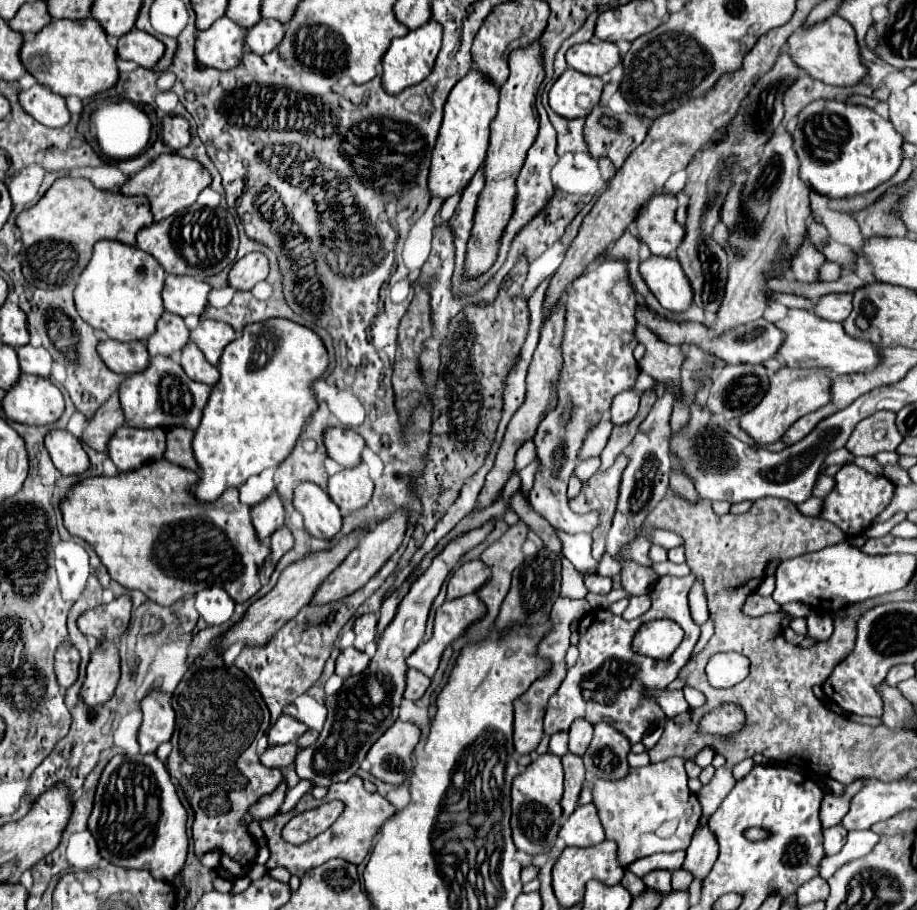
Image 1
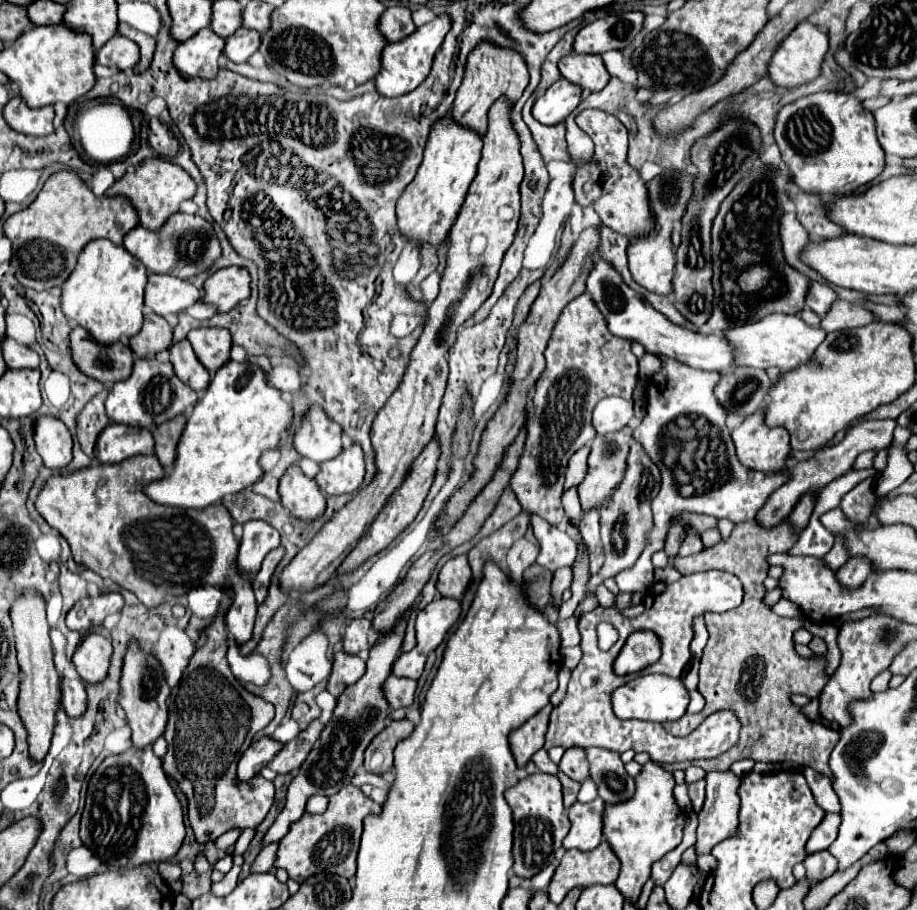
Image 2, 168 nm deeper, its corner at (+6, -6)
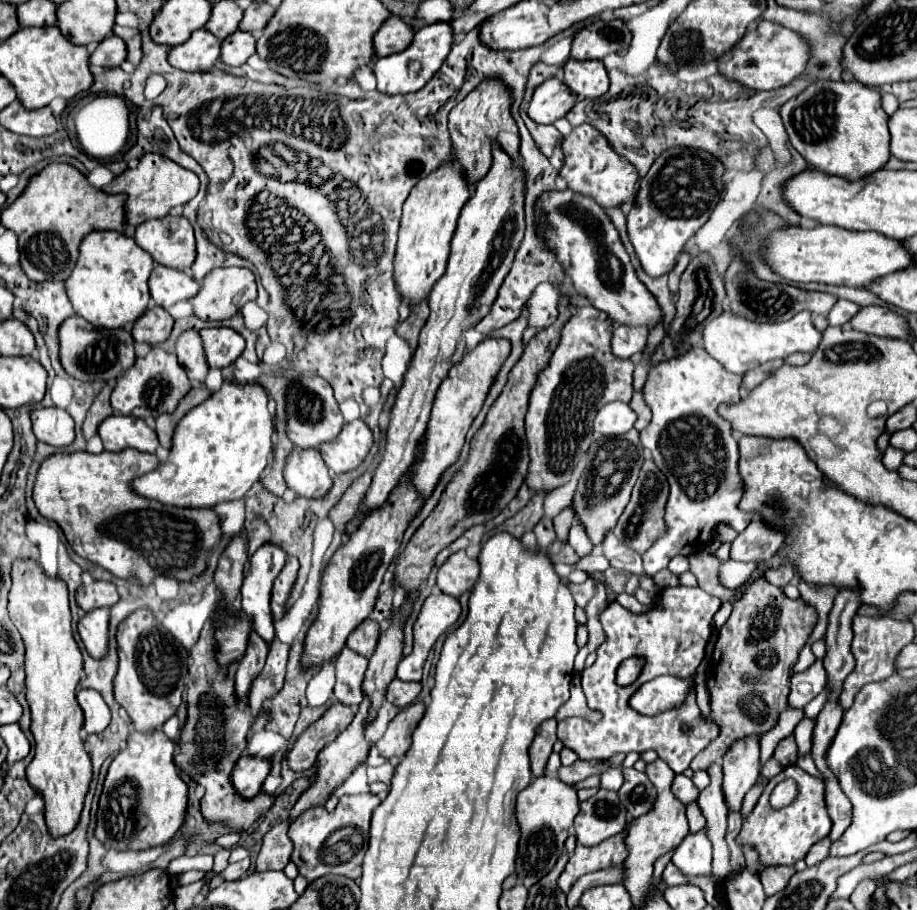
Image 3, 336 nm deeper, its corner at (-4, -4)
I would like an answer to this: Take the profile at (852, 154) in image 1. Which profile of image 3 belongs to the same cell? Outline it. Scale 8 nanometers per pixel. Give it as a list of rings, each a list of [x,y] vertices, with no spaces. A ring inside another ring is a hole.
[[[817,80],[799,96],[785,102],[779,110],[791,146],[807,160],[811,168],[859,180],[877,172],[889,160],[889,128],[881,106],[881,92],[859,82]]]

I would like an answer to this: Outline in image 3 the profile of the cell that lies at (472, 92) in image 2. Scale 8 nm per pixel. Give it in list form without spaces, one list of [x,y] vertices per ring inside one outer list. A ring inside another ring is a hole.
[[[483,80],[461,104],[449,114],[449,134],[453,142],[453,156],[459,162],[467,184],[475,186],[491,168],[493,144],[499,144],[515,162],[519,162],[519,130],[511,116],[511,92],[501,80]]]

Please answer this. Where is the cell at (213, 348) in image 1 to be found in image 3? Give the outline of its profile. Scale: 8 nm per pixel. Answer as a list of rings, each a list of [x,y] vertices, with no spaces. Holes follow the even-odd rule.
[[[203,328],[201,330],[203,348],[207,356],[209,368],[227,368],[231,366],[243,352],[245,340],[239,332],[231,328]]]

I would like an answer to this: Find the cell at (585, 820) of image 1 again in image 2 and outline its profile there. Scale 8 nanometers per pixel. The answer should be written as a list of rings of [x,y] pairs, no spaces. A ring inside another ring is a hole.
[[[595,798],[593,802],[581,804],[575,802],[569,808],[569,820],[571,830],[563,840],[563,848],[577,848],[577,850],[593,850],[601,842],[601,814],[603,814],[603,802],[601,798]]]

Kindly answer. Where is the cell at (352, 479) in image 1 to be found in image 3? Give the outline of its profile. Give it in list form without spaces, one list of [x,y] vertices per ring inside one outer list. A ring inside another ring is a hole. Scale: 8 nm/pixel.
[[[353,420],[341,428],[335,440],[319,446],[319,450],[327,468],[333,470],[335,474],[341,474],[357,468],[367,456],[371,444],[373,434],[369,426],[363,420]]]

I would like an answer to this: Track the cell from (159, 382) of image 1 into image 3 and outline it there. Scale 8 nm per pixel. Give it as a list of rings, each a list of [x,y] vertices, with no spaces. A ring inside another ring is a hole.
[[[151,348],[145,358],[137,358],[135,364],[119,376],[117,386],[111,394],[111,406],[115,414],[137,416],[143,420],[153,420],[159,414],[169,414],[177,408],[177,402],[189,392],[191,382],[177,362],[175,354],[169,354],[161,348]]]

